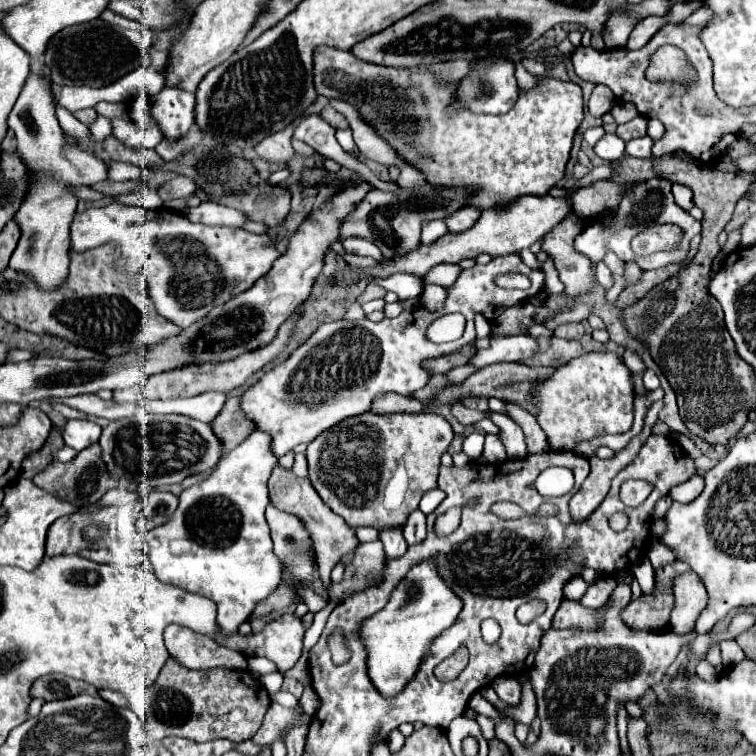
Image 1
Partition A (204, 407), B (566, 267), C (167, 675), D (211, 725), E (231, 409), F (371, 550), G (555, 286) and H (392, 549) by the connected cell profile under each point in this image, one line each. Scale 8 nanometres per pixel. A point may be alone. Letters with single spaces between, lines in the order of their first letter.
A
B
C D
E
F
G
H

